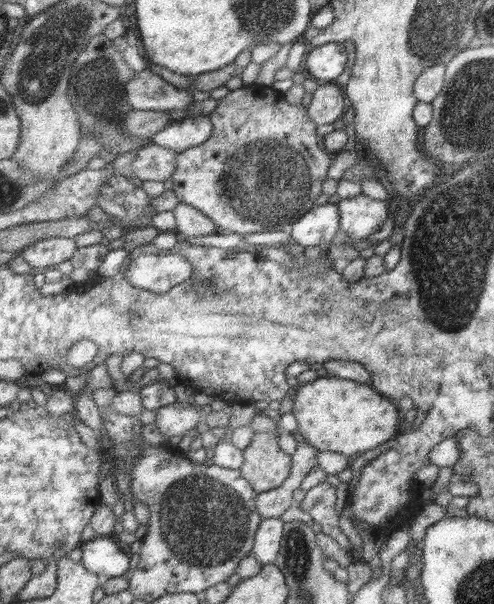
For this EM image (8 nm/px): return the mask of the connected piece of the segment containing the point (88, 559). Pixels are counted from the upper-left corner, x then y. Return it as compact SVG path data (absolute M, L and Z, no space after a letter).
M97 535L84 543L82 550L81 561L86 568L103 579L123 577L132 569L132 555L128 555L110 536Z

